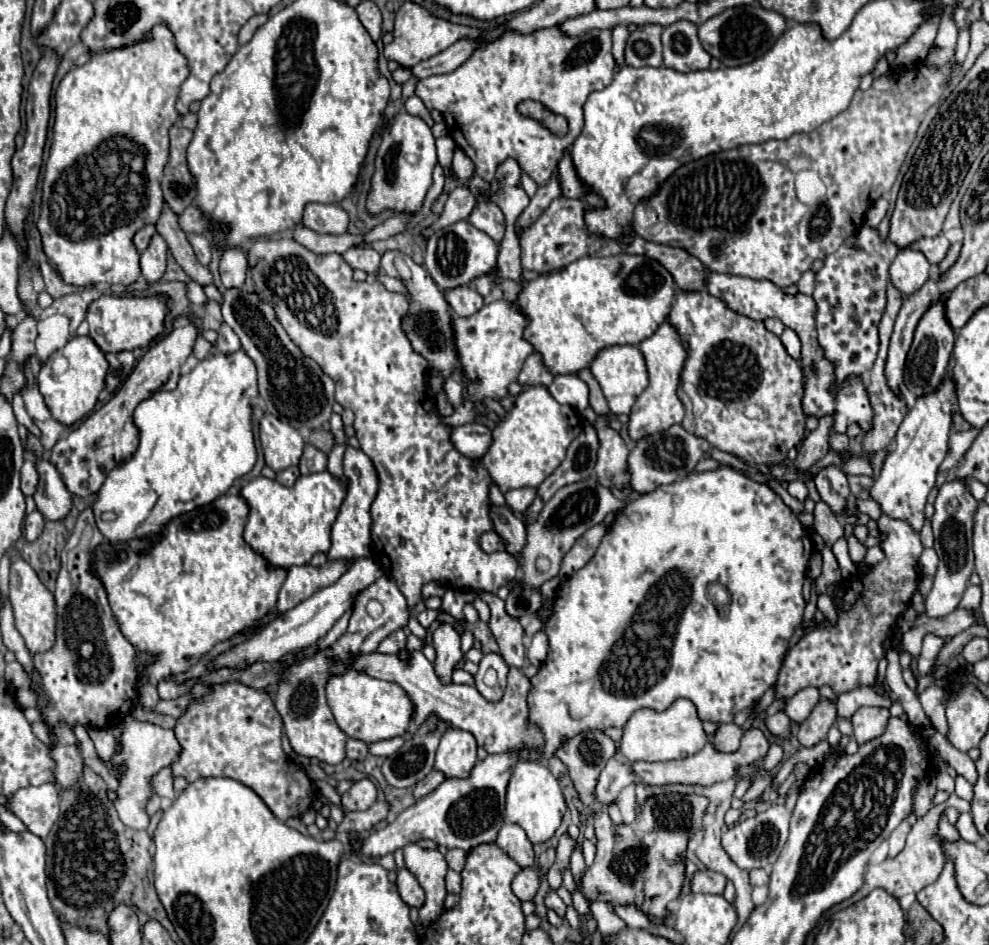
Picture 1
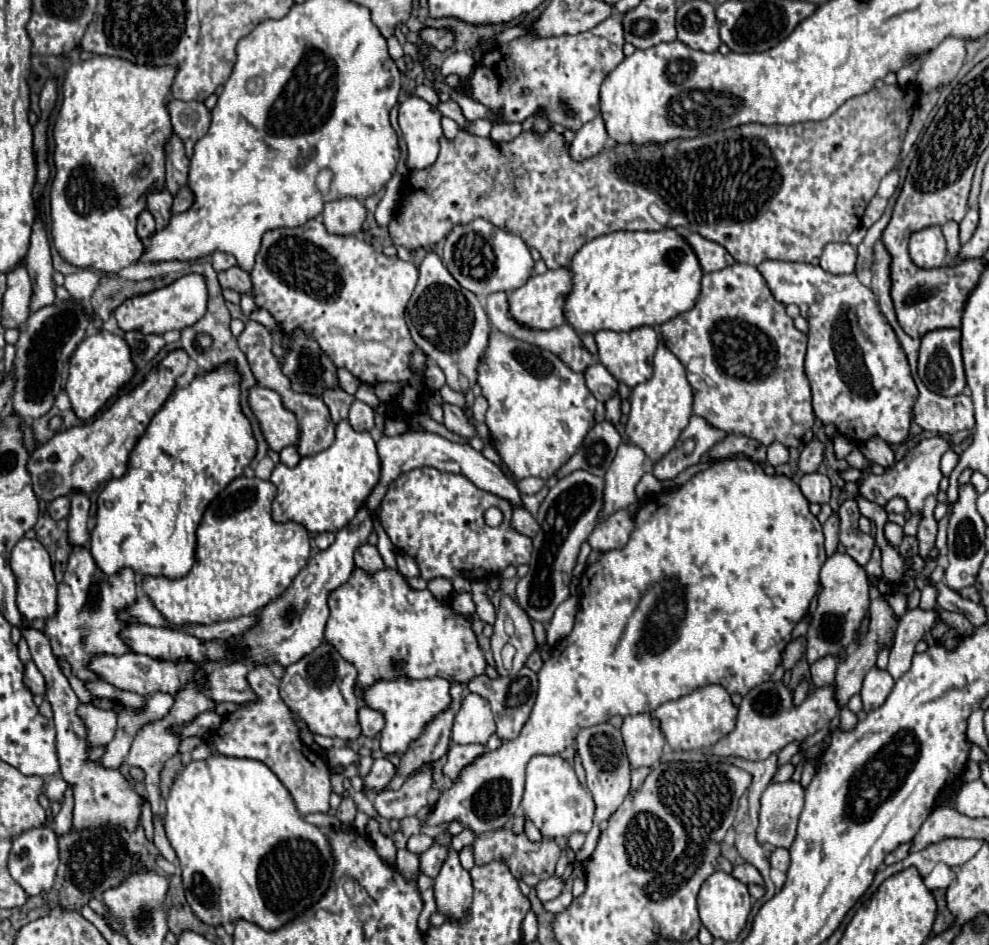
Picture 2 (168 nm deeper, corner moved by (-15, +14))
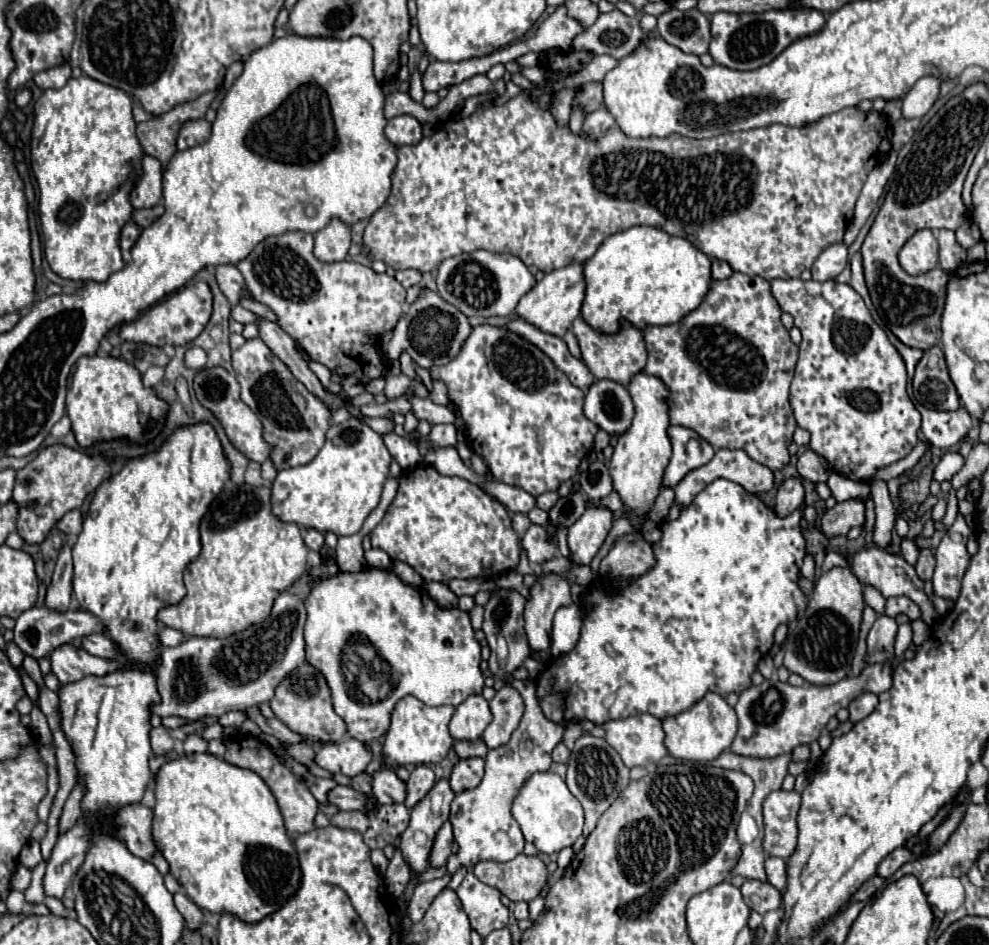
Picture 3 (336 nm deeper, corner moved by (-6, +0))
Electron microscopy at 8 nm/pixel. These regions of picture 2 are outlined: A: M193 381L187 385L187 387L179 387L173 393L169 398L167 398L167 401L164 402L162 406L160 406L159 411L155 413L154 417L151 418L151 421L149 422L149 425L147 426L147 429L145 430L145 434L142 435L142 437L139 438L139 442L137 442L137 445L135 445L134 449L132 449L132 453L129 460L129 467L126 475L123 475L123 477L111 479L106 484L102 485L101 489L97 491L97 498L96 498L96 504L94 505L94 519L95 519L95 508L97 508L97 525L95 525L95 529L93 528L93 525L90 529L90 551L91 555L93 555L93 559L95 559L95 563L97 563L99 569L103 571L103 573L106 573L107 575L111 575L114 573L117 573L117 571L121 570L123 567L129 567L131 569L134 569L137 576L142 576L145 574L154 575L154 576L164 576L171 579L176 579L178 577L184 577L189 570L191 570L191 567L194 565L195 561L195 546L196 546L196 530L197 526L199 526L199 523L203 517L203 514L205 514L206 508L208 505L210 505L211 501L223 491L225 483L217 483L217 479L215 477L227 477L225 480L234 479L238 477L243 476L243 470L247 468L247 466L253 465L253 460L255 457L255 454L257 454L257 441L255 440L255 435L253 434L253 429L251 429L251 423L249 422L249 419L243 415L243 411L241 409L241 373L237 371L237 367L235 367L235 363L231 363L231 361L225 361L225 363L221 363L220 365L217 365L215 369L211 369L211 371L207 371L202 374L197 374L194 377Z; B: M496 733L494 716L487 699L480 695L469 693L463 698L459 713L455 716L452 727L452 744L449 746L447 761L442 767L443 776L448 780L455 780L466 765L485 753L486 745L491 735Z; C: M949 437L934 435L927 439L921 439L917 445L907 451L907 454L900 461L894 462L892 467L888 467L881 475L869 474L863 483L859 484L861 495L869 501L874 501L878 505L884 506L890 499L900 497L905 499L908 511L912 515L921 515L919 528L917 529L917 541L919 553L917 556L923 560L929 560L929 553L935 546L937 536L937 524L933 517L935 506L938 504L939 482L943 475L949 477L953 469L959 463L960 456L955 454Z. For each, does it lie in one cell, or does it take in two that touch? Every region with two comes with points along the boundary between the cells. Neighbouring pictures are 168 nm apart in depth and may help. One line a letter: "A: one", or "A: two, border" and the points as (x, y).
A: one
B: two, border (452, 743), (477, 743), (485, 746)
C: two, border (952, 449), (949, 448), (940, 458), (939, 469), (943, 474)

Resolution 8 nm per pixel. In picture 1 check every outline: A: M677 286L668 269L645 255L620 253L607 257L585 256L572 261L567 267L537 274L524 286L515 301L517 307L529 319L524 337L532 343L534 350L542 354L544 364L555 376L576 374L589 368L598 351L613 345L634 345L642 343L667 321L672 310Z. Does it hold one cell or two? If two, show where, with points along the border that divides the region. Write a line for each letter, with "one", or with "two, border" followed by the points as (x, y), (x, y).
A: one

